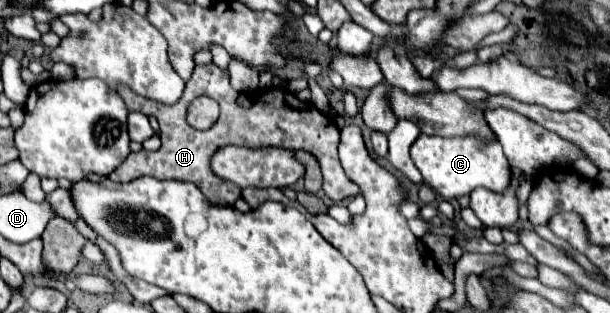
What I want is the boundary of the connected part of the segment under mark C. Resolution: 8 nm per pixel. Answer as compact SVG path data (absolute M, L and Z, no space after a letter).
M421 134L411 146L411 160L423 174L423 182L431 186L445 200L469 196L475 188L483 186L491 192L503 194L511 184L511 166L497 142L483 142L477 136L441 138Z

